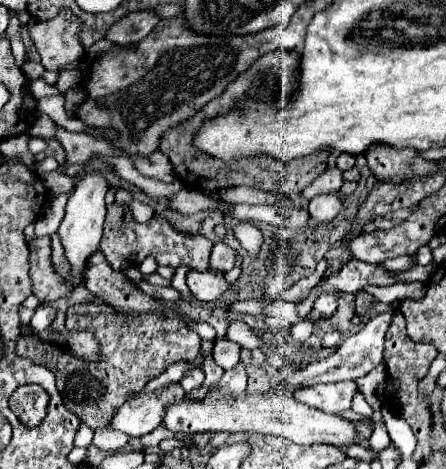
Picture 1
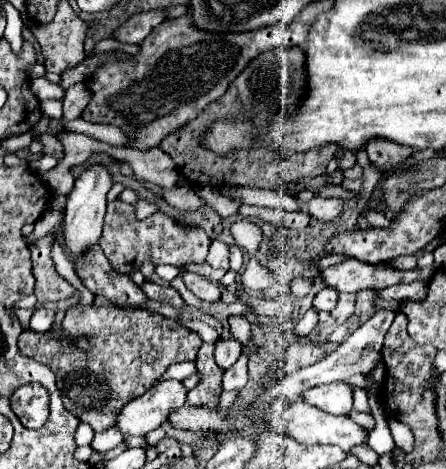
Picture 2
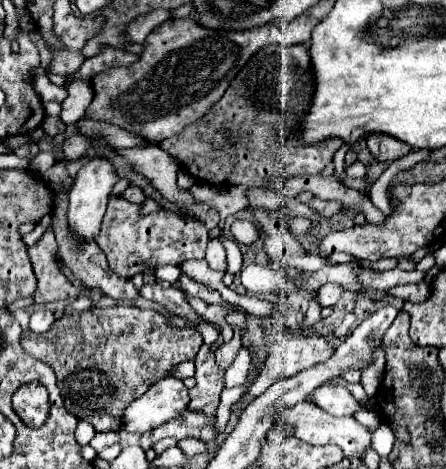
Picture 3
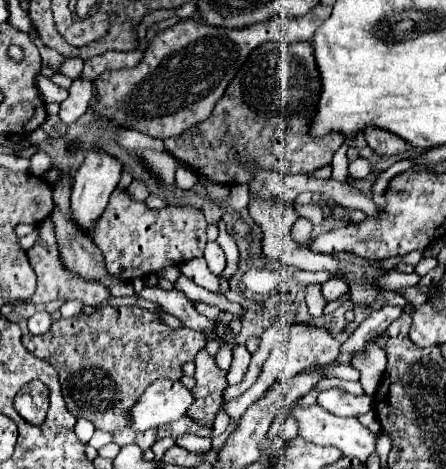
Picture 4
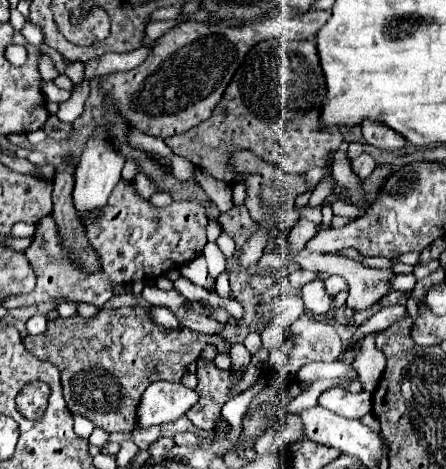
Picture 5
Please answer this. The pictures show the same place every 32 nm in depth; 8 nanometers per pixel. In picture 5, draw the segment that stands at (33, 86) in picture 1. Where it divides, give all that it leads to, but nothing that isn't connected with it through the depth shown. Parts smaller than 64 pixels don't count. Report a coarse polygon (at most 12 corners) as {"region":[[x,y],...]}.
{"region":[[42,80],[41,89],[47,102],[62,104],[70,92],[54,82]]}

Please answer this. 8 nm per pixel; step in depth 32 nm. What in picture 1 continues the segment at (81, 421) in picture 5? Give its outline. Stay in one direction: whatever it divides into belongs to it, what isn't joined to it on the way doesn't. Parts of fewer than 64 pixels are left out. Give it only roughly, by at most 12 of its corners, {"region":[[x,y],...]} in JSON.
{"region":[[82,424],[76,434],[74,446],[88,448],[92,444],[92,432]]}

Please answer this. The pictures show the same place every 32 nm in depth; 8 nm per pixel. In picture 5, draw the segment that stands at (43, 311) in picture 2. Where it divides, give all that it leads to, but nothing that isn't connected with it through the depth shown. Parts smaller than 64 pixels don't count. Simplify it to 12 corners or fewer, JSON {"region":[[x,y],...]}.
{"region":[[36,314],[26,322],[30,336],[46,332],[48,318]]}

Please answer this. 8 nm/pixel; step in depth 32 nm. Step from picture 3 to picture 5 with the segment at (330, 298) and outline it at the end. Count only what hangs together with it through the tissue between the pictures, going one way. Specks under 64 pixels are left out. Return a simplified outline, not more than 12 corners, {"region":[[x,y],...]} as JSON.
{"region":[[330,276],[324,282],[328,296],[346,290],[348,284],[342,276]]}

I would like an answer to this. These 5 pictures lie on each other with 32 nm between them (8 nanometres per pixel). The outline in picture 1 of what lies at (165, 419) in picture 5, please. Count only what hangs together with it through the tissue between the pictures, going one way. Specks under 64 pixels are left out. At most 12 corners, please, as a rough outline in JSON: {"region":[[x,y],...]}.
{"region":[[178,382],[116,408],[108,428],[134,438],[162,424]]}

